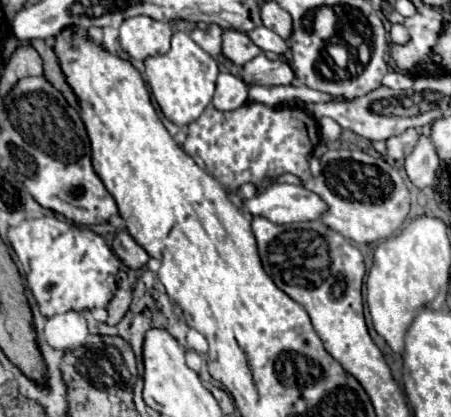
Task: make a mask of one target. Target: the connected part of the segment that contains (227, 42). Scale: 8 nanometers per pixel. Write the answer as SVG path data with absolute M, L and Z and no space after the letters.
M223 30L223 56L231 60L235 66L247 64L251 58L261 54L261 50L249 40L247 34L237 30Z

